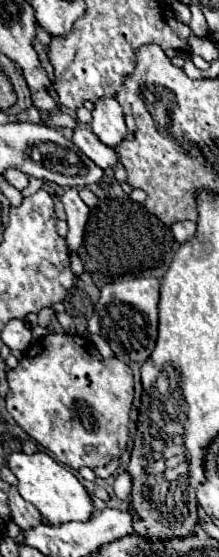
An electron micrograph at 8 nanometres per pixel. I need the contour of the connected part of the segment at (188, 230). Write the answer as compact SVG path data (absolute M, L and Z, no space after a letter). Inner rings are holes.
M180 221L180 223L174 223L172 225L172 233L174 233L174 239L178 243L186 243L194 237L196 233L196 223L194 221Z

